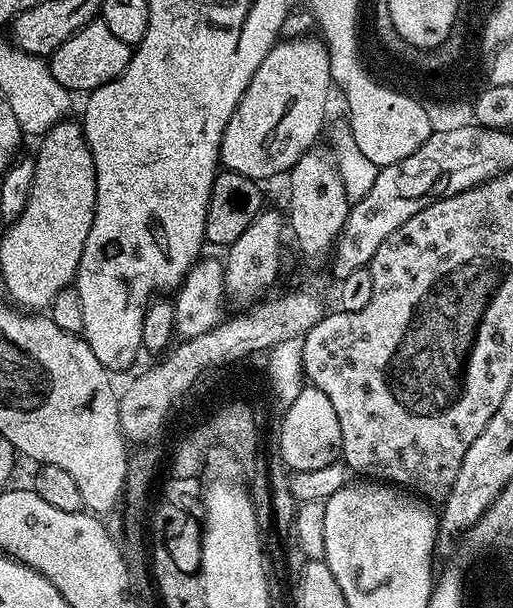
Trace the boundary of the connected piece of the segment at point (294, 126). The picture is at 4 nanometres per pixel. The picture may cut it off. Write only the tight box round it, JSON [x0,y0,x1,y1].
[219,37,333,183]

